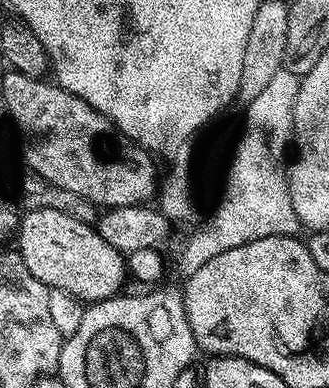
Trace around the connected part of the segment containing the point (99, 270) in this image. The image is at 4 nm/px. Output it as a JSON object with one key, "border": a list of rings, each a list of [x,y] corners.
{"border":[[[32,209],[23,212],[16,230],[16,252],[24,259],[24,267],[40,279],[49,290],[59,289],[76,295],[84,303],[107,301],[123,292],[122,284],[128,281],[127,258],[116,247],[112,247],[98,234],[97,228],[89,220],[73,217],[64,211],[52,209]]]}

